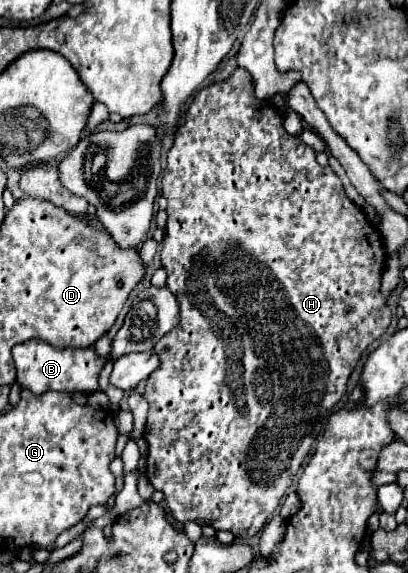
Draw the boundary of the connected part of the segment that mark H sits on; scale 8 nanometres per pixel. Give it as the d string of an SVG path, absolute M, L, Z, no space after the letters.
M244 69L234 71L224 83L206 85L196 93L186 111L184 125L178 127L174 145L168 151L162 195L168 199L168 225L160 253L162 267L168 275L166 287L176 295L180 305L180 323L156 343L154 349L160 355L162 365L150 375L144 391L144 397L150 403L144 431L144 439L148 441L146 477L156 491L164 493L164 503L176 521L196 521L198 525L210 525L216 531L232 531L238 539L252 537L266 525L288 491L330 415L328 409L342 399L348 377L358 365L362 353L372 341L382 337L390 325L392 313L380 293L380 279L386 263L382 237L380 231L368 223L364 211L346 195L338 175L328 165L318 165L312 147L286 133L282 127L282 113L278 109L274 111L270 101L258 101L254 97L252 79Z

